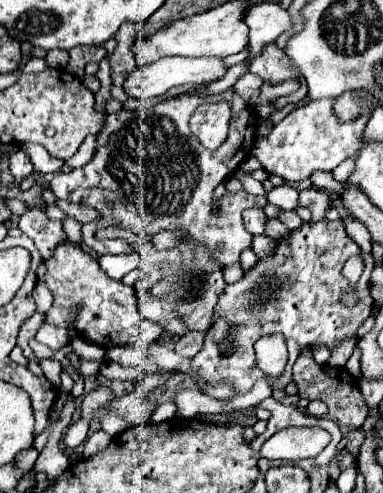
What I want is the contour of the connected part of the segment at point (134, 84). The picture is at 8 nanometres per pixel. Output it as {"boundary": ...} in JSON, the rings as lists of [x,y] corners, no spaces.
{"boundary":[[[171,56],[171,58],[161,58],[159,62],[153,62],[151,66],[135,68],[127,76],[127,80],[123,82],[123,90],[129,98],[149,100],[149,98],[165,94],[173,86],[185,84],[185,82],[205,82],[205,80],[213,82],[213,80],[219,80],[225,72],[227,72],[227,68],[223,66],[221,58],[179,58],[179,56]]]}

